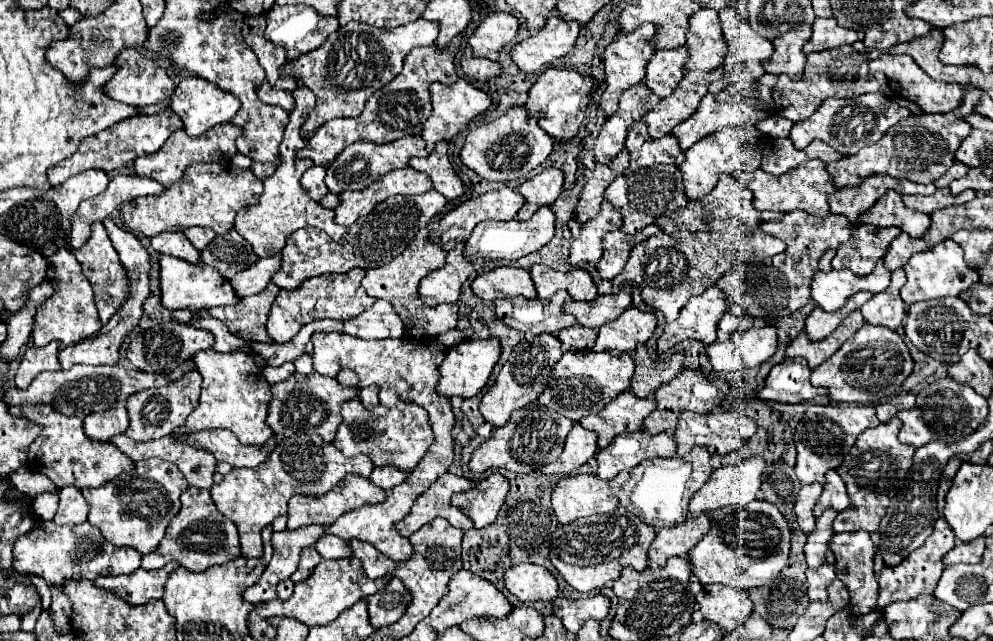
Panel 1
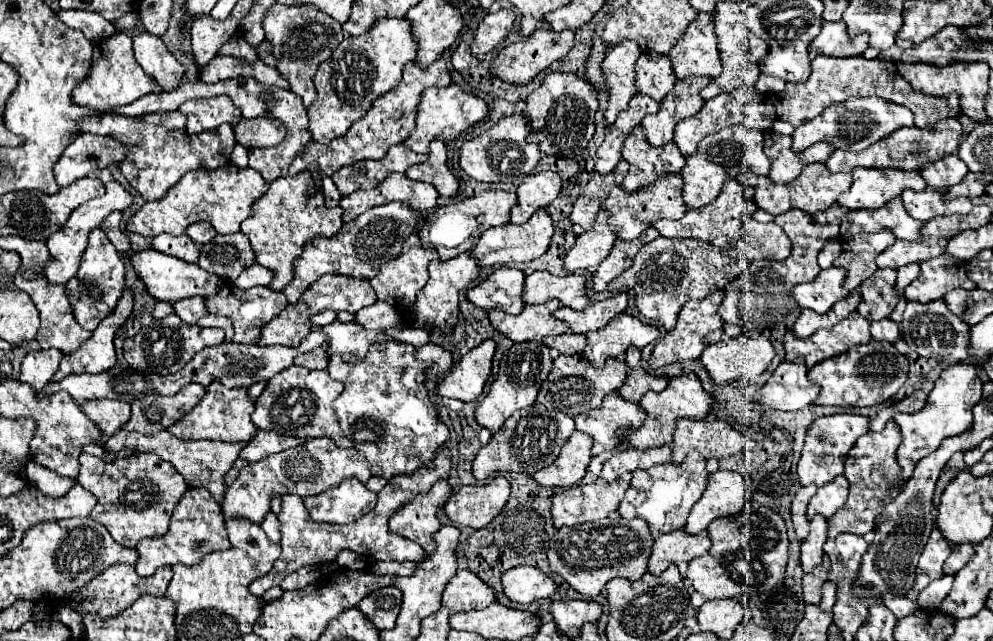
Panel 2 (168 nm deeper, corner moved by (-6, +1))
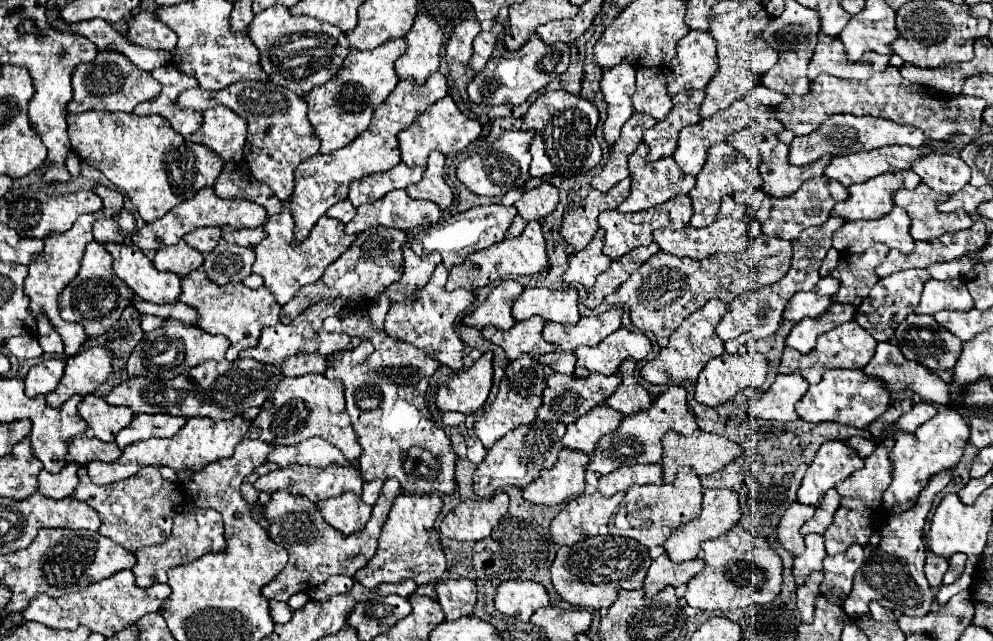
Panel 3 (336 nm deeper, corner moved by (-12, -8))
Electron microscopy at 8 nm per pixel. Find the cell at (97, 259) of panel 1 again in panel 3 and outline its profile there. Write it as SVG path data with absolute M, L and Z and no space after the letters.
M90 241L82 259L80 273L60 293L58 305L60 305L60 315L64 321L82 323L86 335L96 339L104 335L110 327L114 327L122 311L130 305L132 297L134 297L134 291L124 281L120 281L118 275L112 271L112 255L106 251L106 247L98 241Z

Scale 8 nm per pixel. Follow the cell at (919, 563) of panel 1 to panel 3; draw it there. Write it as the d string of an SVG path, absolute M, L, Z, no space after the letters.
M928 551L924 573L926 573L926 579L928 579L932 589L942 585L942 577L944 577L946 569L948 569L948 559L940 557L940 555L932 555L932 551Z

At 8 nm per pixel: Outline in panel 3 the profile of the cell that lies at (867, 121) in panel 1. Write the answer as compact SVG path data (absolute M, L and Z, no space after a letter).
M832 115L832 119L826 119L820 125L818 131L814 131L810 135L804 135L804 137L794 137L794 141L790 143L788 161L792 165L798 165L800 167L800 165L808 165L808 163L820 159L826 153L830 153L830 155L848 155L848 153L870 151L870 149L878 149L878 147L886 147L886 145L920 147L924 143L926 143L926 135L920 129L894 123L892 119L884 119L884 117Z

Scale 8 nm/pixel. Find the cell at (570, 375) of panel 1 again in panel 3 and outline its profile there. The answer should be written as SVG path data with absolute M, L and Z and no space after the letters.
M550 373L546 383L548 383L548 387L544 389L542 405L538 409L538 417L544 421L560 421L560 423L568 425L568 423L580 419L582 415L586 415L590 409L602 405L608 399L608 395L612 395L612 391L616 391L616 387L620 385L620 373L614 373L608 377L594 373L586 379L576 379L576 375Z

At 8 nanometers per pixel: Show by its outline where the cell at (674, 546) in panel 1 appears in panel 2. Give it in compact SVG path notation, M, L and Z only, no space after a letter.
M684 530L662 534L654 540L652 556L648 560L648 572L660 576L670 564L690 562L696 556L702 556L710 550L710 538L706 532L698 536L690 536Z

